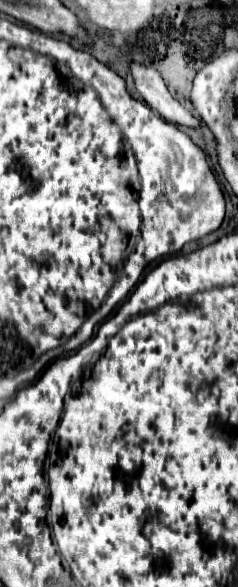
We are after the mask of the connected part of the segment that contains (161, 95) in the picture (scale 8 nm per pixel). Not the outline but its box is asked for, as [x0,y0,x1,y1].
[130,64,200,128]

